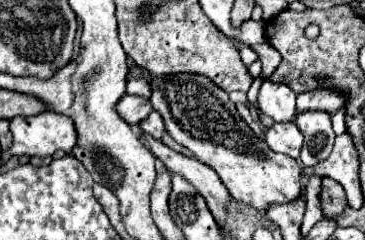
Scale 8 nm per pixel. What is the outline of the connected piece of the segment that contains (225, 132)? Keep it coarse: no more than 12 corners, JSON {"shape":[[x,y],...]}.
{"shape":[[152,76],[166,132],[238,204],[302,194],[300,164],[272,152],[210,78]]}

